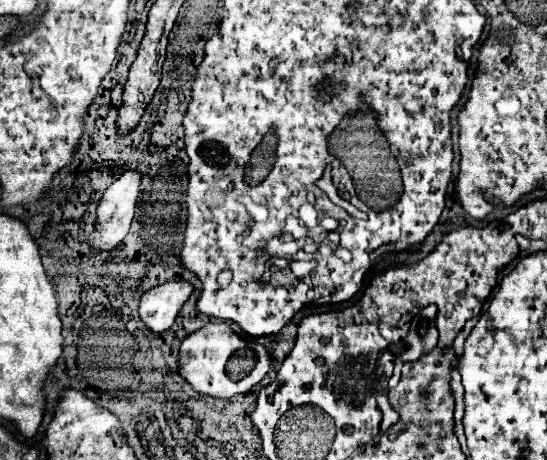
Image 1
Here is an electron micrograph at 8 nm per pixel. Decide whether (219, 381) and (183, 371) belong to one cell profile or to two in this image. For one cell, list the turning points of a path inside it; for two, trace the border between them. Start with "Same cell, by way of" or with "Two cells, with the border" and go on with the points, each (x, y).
Same cell, by way of (214, 372)

